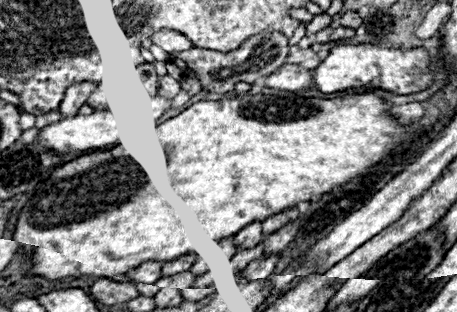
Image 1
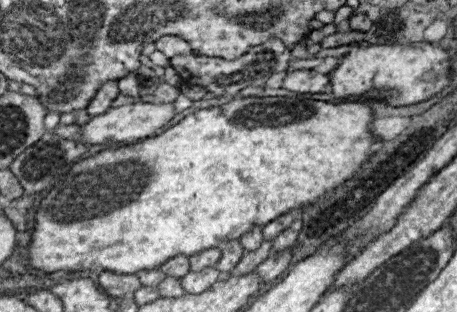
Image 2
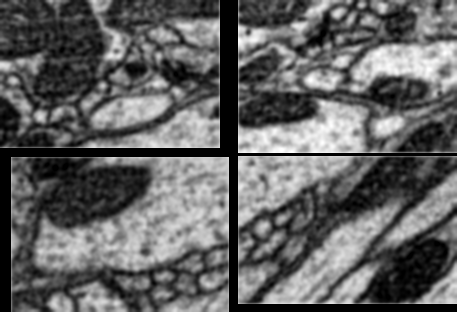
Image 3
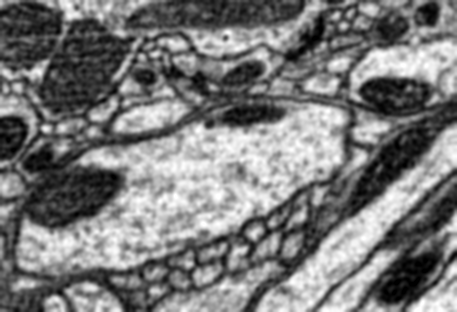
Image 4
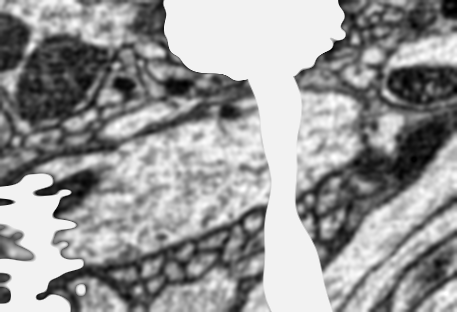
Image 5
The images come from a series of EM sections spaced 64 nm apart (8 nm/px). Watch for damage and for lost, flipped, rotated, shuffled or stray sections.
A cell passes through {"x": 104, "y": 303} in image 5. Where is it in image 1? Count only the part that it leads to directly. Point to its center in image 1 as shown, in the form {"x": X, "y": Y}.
{"x": 70, "y": 309}

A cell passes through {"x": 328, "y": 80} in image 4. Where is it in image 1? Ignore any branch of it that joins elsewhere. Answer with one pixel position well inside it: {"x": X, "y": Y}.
{"x": 287, "y": 78}

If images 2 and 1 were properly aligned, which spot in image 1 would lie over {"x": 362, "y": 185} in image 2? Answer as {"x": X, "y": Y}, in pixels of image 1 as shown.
{"x": 368, "y": 175}

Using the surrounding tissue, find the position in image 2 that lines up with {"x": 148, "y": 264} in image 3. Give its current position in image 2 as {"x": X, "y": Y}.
{"x": 137, "y": 263}

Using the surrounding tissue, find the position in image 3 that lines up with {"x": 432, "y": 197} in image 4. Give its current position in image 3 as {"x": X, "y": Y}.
{"x": 441, "y": 189}

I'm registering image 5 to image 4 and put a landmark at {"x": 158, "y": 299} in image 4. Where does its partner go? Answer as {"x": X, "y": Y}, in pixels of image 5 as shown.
{"x": 151, "y": 295}

